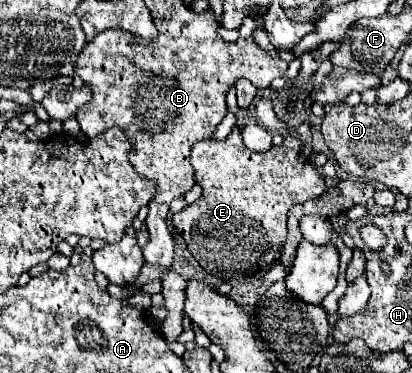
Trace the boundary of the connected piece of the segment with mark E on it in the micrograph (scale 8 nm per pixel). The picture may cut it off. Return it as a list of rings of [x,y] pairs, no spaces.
[[[238,127],[224,141],[206,139],[192,147],[196,183],[204,195],[176,213],[172,223],[204,271],[220,279],[250,277],[280,259],[288,233],[286,213],[296,203],[316,199],[326,191],[324,175],[312,163],[302,161],[300,153],[302,141],[292,135],[266,153],[254,153],[244,147]]]

